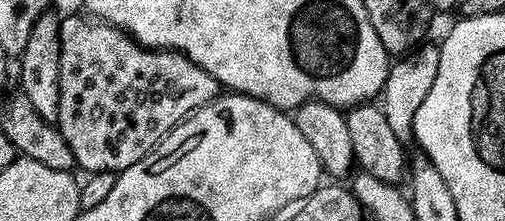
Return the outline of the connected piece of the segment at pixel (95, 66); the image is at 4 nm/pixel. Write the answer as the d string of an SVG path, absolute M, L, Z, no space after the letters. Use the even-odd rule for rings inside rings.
M64 16L59 23L61 35L61 99L57 127L73 151L75 164L88 174L120 174L152 153L167 134L202 105L220 96L221 86L209 71L197 67L181 52L170 49L148 49L134 41L116 25L95 19L82 21Z

